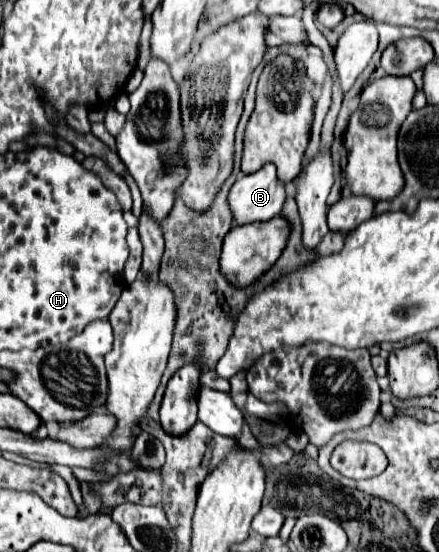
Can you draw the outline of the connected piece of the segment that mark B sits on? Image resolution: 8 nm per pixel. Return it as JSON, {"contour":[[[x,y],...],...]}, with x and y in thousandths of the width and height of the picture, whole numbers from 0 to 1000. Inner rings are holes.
{"contour":[[[604,297],[595,308],[558,315],[531,333],[522,373],[540,406],[613,399],[640,388],[649,355],[649,333],[631,322],[631,304]]]}

